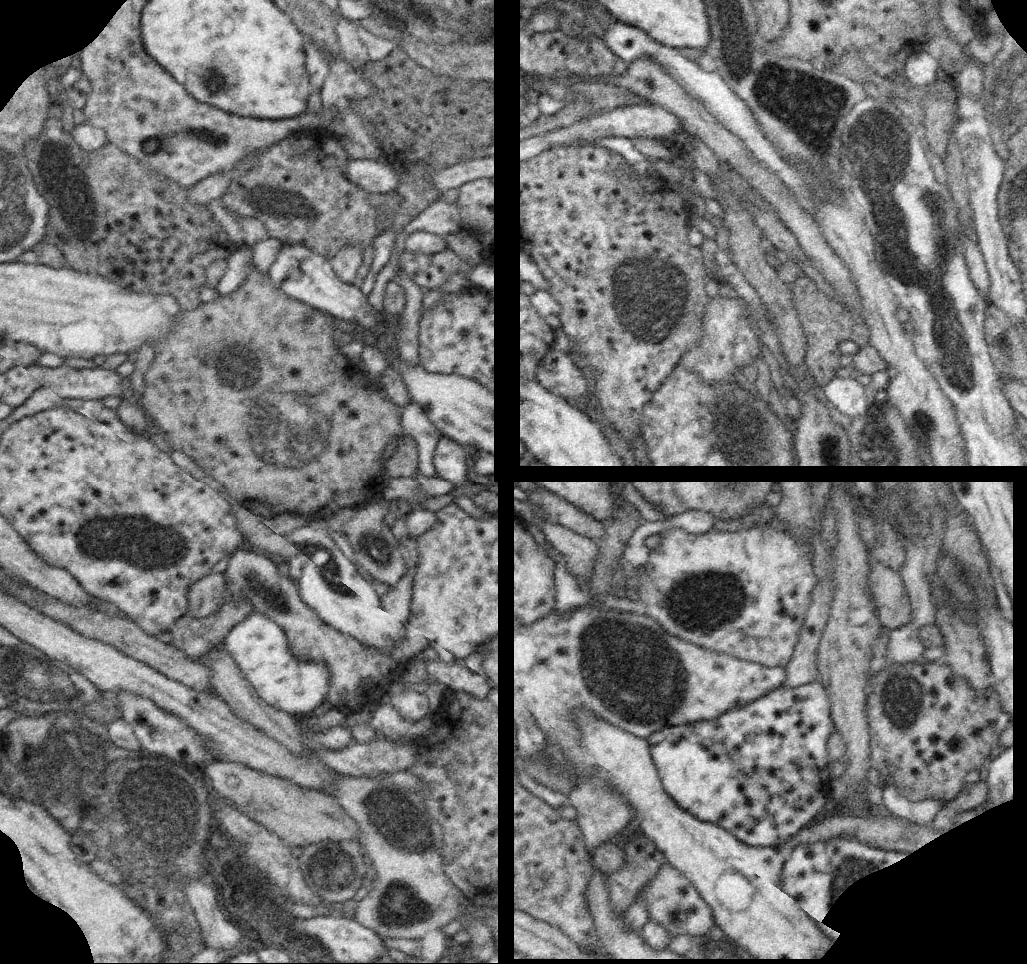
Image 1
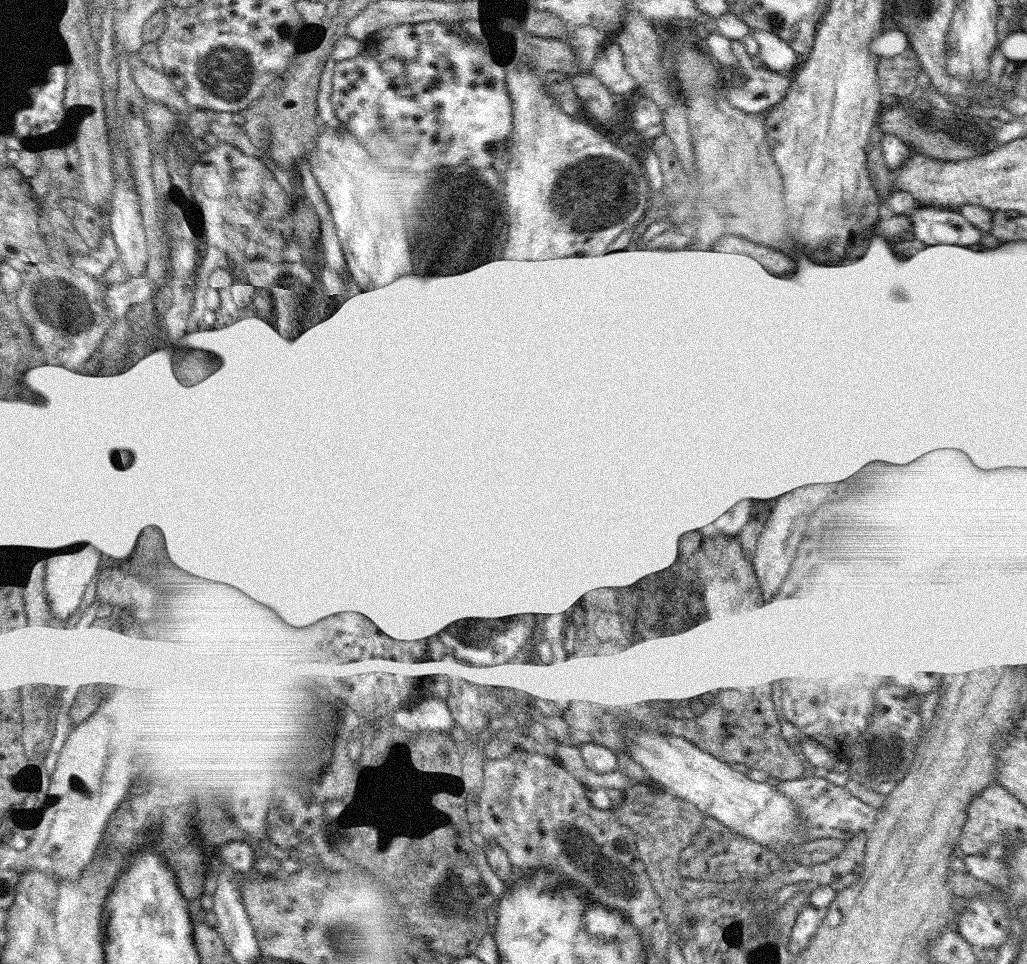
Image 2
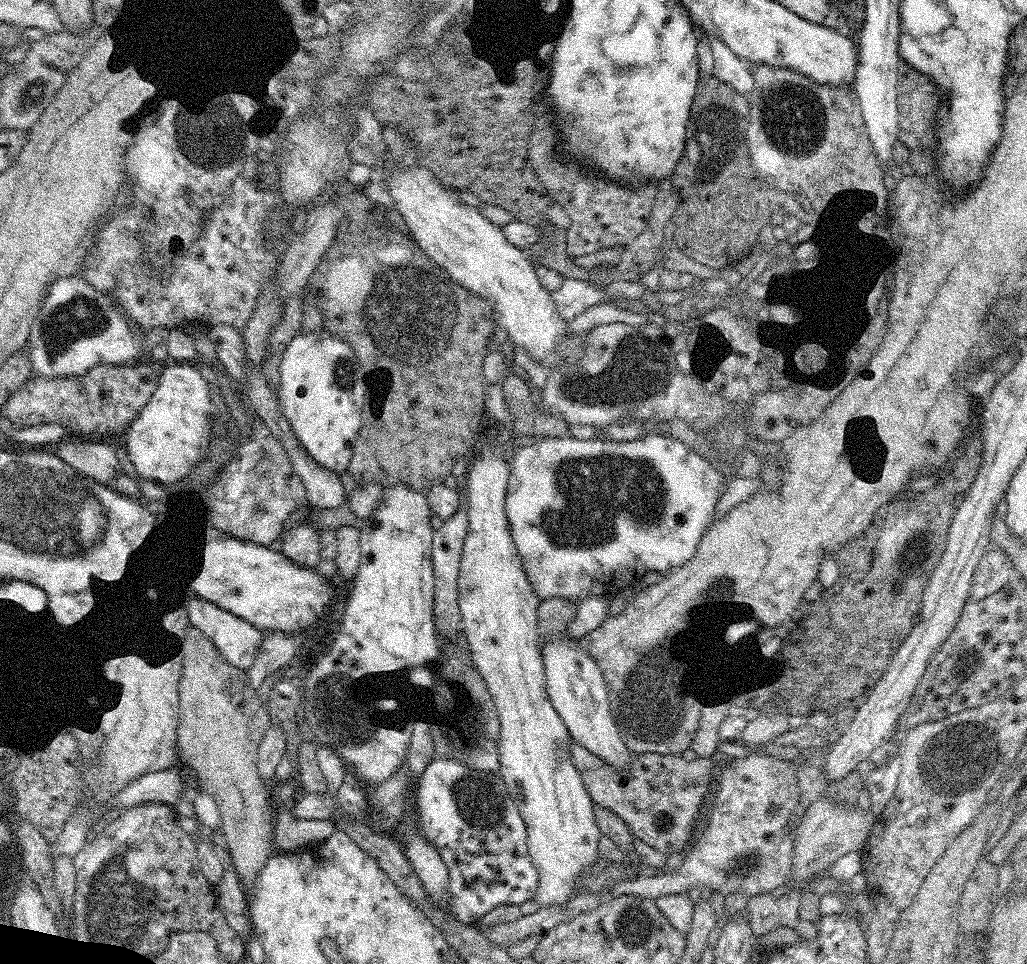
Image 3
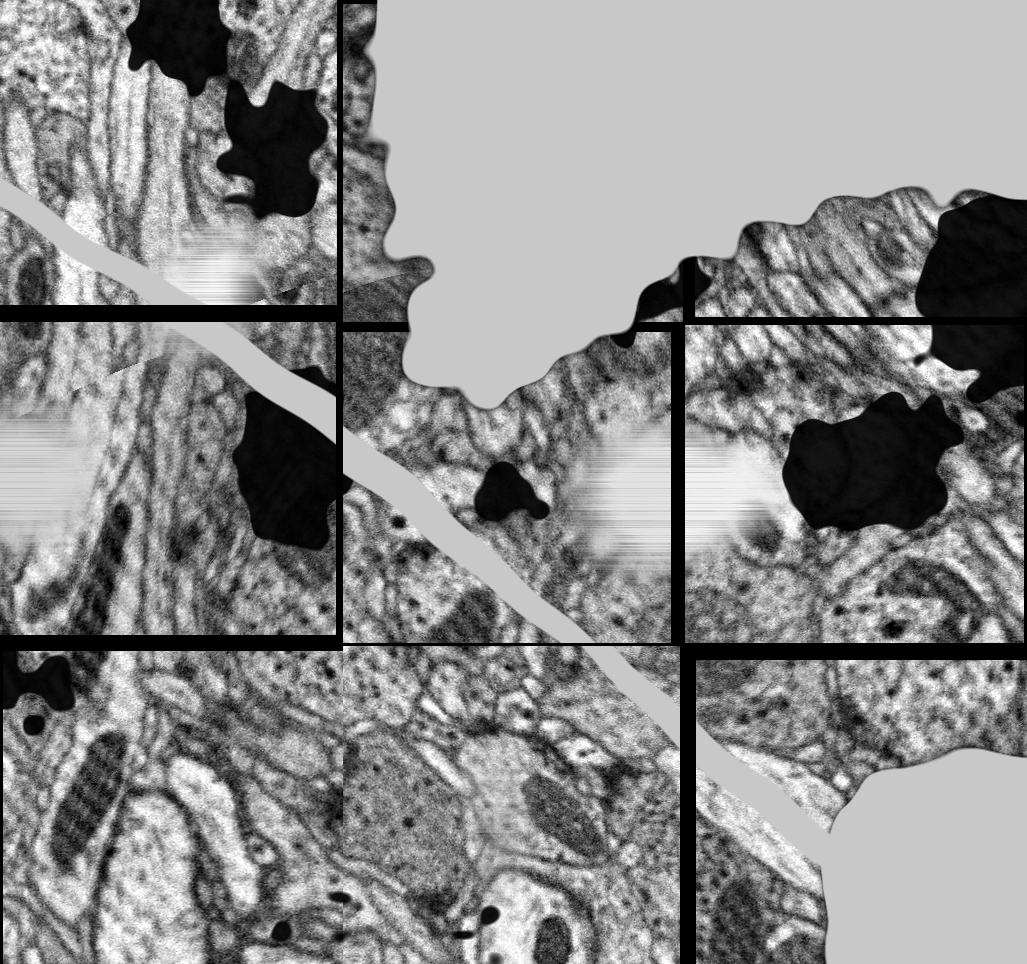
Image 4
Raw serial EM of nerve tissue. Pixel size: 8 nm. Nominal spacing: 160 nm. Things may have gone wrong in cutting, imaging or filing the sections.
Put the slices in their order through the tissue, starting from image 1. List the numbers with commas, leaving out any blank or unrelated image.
1, 4, 2, 3

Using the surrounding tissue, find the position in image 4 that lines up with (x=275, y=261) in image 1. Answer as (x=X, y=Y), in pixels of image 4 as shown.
(x=588, y=770)

